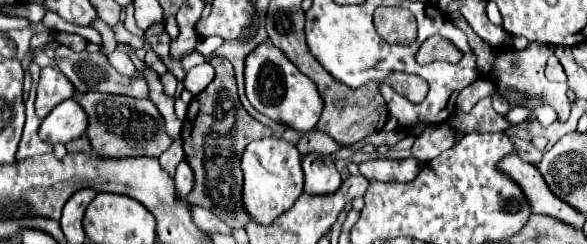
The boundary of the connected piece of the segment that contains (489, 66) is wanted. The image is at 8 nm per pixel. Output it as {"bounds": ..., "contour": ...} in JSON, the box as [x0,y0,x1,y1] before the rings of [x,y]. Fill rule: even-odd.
{"bounds":[452,20,571,120],"contour":[[[452,20],[454,26],[458,26],[460,30],[464,30],[464,34],[468,36],[468,44],[472,48],[472,52],[476,54],[476,70],[480,76],[490,76],[492,82],[502,90],[506,86],[512,86],[520,92],[524,92],[526,96],[542,96],[544,104],[550,104],[556,112],[558,112],[558,120],[566,120],[571,111],[571,104],[569,102],[567,91],[568,85],[566,83],[556,83],[546,80],[544,76],[544,66],[548,56],[554,52],[552,46],[542,46],[538,42],[530,42],[524,50],[516,50],[516,48],[494,48],[488,42],[484,42],[478,34],[474,34],[474,30],[468,26],[468,22],[456,22]]]}

